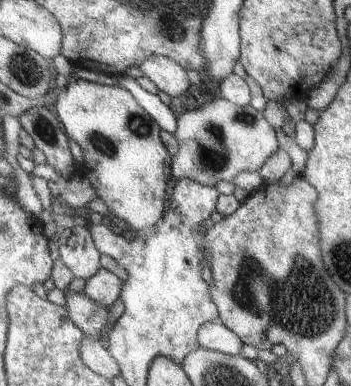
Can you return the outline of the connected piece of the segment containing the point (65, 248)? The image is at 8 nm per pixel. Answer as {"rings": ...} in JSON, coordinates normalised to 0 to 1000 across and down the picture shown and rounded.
{"rings":[[[222,573],[217,585],[162,604],[171,674],[208,702],[214,718],[251,725],[288,697],[288,661],[271,640],[254,585]]]}

